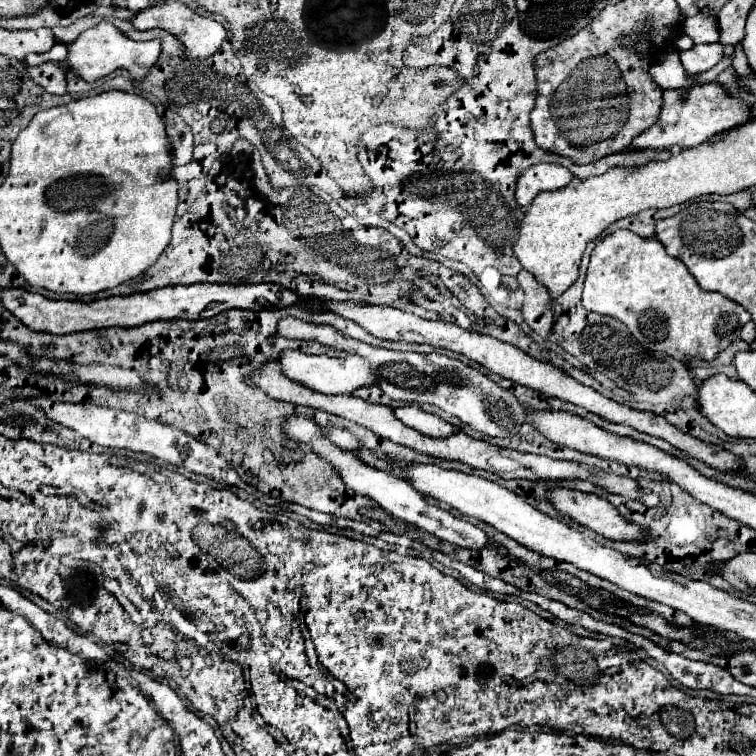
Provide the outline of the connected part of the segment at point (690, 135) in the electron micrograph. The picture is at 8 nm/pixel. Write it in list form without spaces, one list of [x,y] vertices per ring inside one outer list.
[[[694,82],[686,88],[668,88],[662,92],[662,110],[654,126],[642,132],[634,142],[632,148],[694,148],[704,140],[712,138],[718,132],[730,130],[738,124],[750,122],[750,110],[746,102],[740,98],[732,98],[720,82]]]

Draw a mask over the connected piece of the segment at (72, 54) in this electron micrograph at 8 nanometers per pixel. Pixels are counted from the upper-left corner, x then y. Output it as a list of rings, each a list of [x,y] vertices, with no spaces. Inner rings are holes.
[[[102,20],[98,26],[84,30],[72,44],[68,44],[68,66],[78,70],[80,78],[84,78],[86,82],[96,82],[98,78],[104,78],[118,68],[128,70],[130,78],[140,82],[158,62],[160,54],[162,54],[160,40],[146,40],[146,42],[130,40],[128,36],[122,36],[122,32],[114,28],[114,24]]]

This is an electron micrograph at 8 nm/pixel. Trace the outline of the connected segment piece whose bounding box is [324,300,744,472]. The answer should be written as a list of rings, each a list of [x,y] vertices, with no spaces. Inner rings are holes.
[[[324,300],[326,304],[326,310],[342,316],[342,318],[348,318],[352,322],[356,322],[358,326],[362,326],[366,332],[370,332],[372,336],[376,338],[384,338],[384,340],[396,340],[396,342],[414,342],[414,344],[430,344],[430,346],[436,346],[436,348],[444,348],[444,350],[452,350],[456,354],[464,354],[466,358],[482,364],[486,370],[498,374],[500,378],[506,378],[506,380],[512,380],[516,384],[522,384],[522,386],[528,386],[544,396],[554,396],[554,398],[560,398],[560,400],[568,400],[576,406],[582,406],[584,410],[588,412],[594,412],[610,422],[616,422],[616,424],[626,424],[626,426],[632,426],[634,430],[638,432],[644,432],[644,434],[650,434],[650,436],[658,436],[666,442],[670,442],[672,446],[676,446],[678,450],[684,450],[686,454],[710,464],[712,468],[716,470],[724,470],[724,472],[736,472],[736,470],[742,470],[744,468],[744,460],[720,446],[714,446],[710,442],[704,442],[692,434],[686,434],[682,432],[680,428],[676,428],[674,424],[670,424],[664,416],[658,416],[654,412],[644,412],[644,410],[634,410],[634,408],[628,408],[628,406],[622,406],[606,396],[602,396],[600,392],[596,392],[594,388],[590,386],[584,386],[580,384],[578,380],[574,380],[572,376],[568,376],[564,370],[560,370],[558,366],[550,364],[550,362],[540,362],[540,360],[534,360],[532,356],[528,356],[526,352],[522,352],[520,348],[514,348],[512,344],[506,344],[502,340],[494,340],[492,336],[482,336],[482,334],[476,334],[476,332],[470,332],[470,330],[464,330],[456,324],[450,324],[450,322],[434,322],[434,320],[426,320],[426,318],[420,318],[416,314],[408,314],[404,310],[398,310],[398,308],[392,308],[392,306],[374,306],[374,304],[362,304],[362,302],[338,302],[338,300]]]

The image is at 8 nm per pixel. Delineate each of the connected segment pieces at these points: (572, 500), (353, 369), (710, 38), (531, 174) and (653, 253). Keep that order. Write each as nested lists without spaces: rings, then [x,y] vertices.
[[[552,488],[552,490],[546,490],[546,500],[554,506],[556,512],[572,518],[574,522],[582,524],[588,530],[594,530],[596,534],[604,538],[610,538],[610,540],[644,540],[646,538],[646,532],[640,526],[626,522],[610,502],[602,500],[596,494],[584,494],[584,492],[566,490],[566,488]]]
[[[282,350],[276,362],[280,364],[282,374],[286,378],[298,384],[304,384],[306,388],[314,388],[316,392],[322,392],[322,394],[350,394],[352,390],[360,386],[376,384],[376,376],[372,374],[370,364],[364,358],[352,356],[352,354],[330,358],[330,356],[310,356],[300,350]]]
[[[700,14],[684,20],[684,34],[688,34],[696,44],[698,42],[712,44],[718,40],[718,28],[714,20],[710,20],[710,16],[700,16]]]
[[[536,164],[522,172],[516,188],[516,202],[520,206],[532,204],[532,200],[546,190],[558,190],[568,186],[574,174],[560,164]]]
[[[616,230],[596,244],[590,256],[582,304],[586,310],[596,314],[612,316],[628,326],[632,336],[646,348],[654,352],[666,352],[668,356],[688,362],[692,358],[714,360],[718,352],[728,348],[736,338],[740,338],[742,326],[750,320],[750,312],[738,302],[726,298],[718,292],[706,292],[698,286],[688,268],[674,256],[668,256],[656,238],[640,238],[630,230]]]

